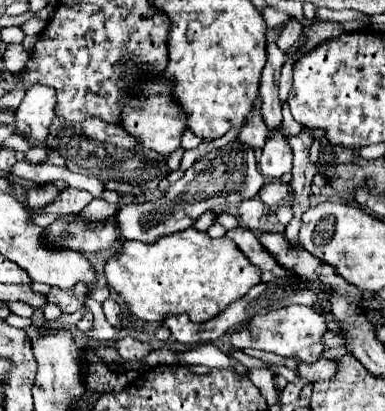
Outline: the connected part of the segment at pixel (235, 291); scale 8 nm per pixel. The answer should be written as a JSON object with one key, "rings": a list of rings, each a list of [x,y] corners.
{"rings":[[[185,229],[179,233],[173,233],[169,237],[161,237],[155,245],[143,245],[139,241],[127,241],[127,245],[123,245],[123,253],[117,257],[111,257],[105,263],[105,277],[107,277],[107,285],[113,287],[117,291],[117,295],[121,297],[121,301],[125,303],[127,311],[141,319],[141,321],[163,321],[169,315],[189,315],[191,321],[203,323],[203,321],[211,321],[213,317],[217,317],[221,311],[225,311],[229,307],[229,303],[245,297],[249,293],[251,287],[261,283],[261,269],[257,265],[253,265],[243,253],[241,249],[235,245],[235,241],[231,241],[229,237],[219,237],[219,239],[211,239],[207,233]]]}

